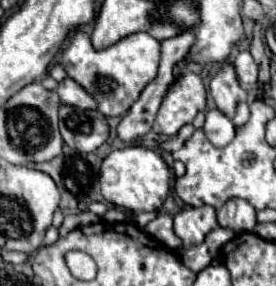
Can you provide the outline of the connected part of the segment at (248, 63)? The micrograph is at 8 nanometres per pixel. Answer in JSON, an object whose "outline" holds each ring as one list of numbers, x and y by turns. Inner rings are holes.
{"outline":[[240,51,240,55,234,59,234,67,236,67,240,83,256,85,256,81,258,81,258,65,256,65,254,57,250,55,250,51]]}

